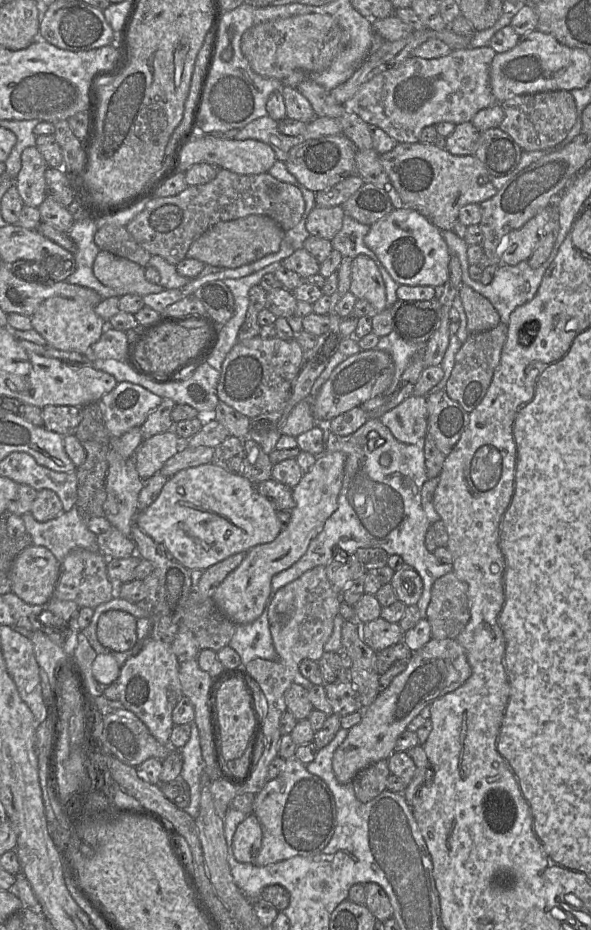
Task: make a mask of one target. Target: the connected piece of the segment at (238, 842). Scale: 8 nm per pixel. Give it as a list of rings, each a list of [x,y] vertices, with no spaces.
[[[253,813],[237,826],[232,845],[238,862],[255,864],[262,845],[262,829]]]

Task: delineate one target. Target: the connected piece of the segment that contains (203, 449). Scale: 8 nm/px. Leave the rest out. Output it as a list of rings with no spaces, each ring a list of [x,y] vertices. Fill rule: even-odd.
[[[182,440],[182,447],[174,456],[166,461],[160,473],[171,478],[181,470],[197,467],[212,462],[214,448],[206,446],[191,447],[187,445],[188,440]]]

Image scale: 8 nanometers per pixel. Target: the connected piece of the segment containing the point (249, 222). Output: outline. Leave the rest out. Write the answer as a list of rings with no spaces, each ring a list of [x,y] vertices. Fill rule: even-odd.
[[[248,215],[211,226],[191,244],[186,257],[197,259],[205,265],[237,268],[277,252],[284,236],[285,231],[272,218],[265,215]]]

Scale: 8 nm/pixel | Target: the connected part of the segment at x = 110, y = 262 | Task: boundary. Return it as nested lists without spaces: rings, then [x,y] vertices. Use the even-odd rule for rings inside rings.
[[[100,250],[93,263],[95,277],[105,286],[116,291],[115,297],[127,294],[144,297],[165,290],[161,285],[149,282],[145,268],[136,262],[110,252]]]

